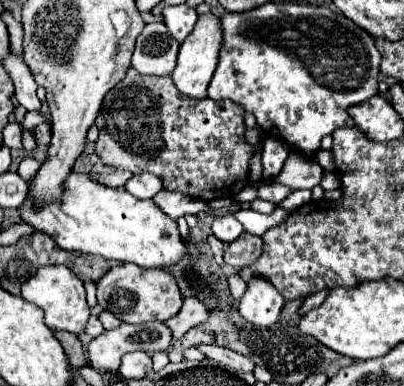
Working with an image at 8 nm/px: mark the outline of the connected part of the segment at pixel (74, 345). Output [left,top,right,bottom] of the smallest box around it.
[55,332,89,368]

